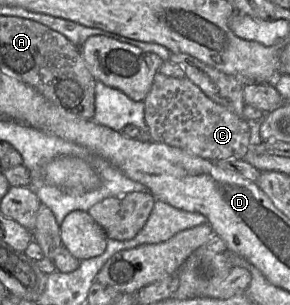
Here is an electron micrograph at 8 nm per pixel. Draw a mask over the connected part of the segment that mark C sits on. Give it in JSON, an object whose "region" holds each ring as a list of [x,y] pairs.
{"region":[[[158,71],[143,102],[148,137],[153,142],[180,148],[206,160],[243,159],[247,153],[251,123],[212,101],[185,76],[174,78]]]}

